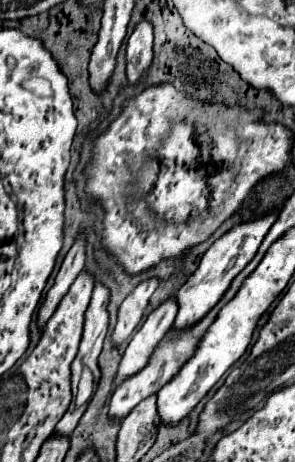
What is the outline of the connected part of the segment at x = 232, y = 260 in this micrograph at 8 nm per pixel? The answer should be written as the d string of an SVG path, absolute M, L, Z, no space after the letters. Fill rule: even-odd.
M278 212L254 220L254 222L246 222L246 224L238 224L234 226L226 236L222 236L220 240L216 240L210 250L202 256L198 270L186 280L186 284L176 292L176 302L178 302L178 314L174 318L172 330L174 332L182 332L192 328L196 322L200 322L210 310L212 306L216 306L216 302L220 302L220 298L226 294L226 290L230 288L232 280L246 268L246 264L254 258L258 246L262 244L266 232L270 230L270 226L274 224Z

